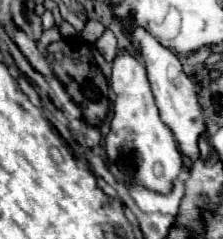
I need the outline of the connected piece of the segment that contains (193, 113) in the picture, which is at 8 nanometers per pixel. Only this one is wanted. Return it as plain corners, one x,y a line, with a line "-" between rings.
130,27
124,33
136,45
136,49
138,49
138,53
146,65
146,73
148,73
148,79
150,79
162,121
172,129
182,153
188,155
190,159
198,159
198,137
202,133
206,133
206,121
202,117
202,107
200,107
198,95
196,95
198,87
182,71
178,57
170,49
160,45
144,27

